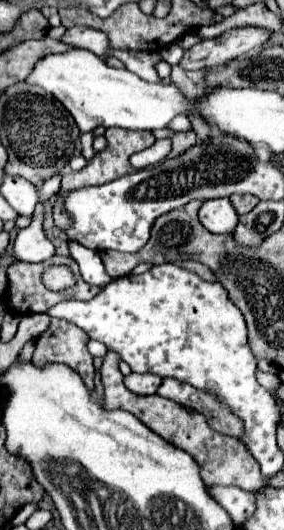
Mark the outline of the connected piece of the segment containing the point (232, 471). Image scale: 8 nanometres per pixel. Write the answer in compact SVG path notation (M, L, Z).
M108 350L104 356L104 364L102 364L102 384L104 384L104 406L110 410L126 410L130 414L134 414L138 420L142 420L152 432L156 432L158 436L162 436L164 440L168 440L170 444L174 444L176 448L188 452L194 456L194 460L202 466L202 480L208 486L240 486L244 490L252 490L256 492L264 480L260 474L260 466L256 462L256 458L250 454L250 450L242 444L242 440L236 440L232 436L220 434L216 430L210 428L210 422L204 414L200 414L198 410L186 408L178 402L172 402L168 398L162 398L158 394L154 396L136 396L130 390L124 388L122 384L122 374L120 374L120 356L114 350Z

